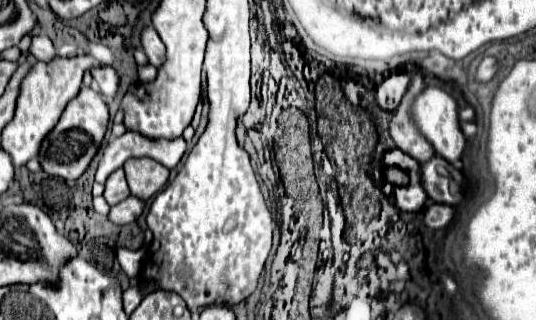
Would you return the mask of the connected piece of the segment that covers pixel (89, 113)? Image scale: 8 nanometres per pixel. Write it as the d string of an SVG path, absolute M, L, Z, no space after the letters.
M84 86L78 92L78 96L74 96L74 100L66 104L62 118L58 120L58 126L54 126L54 130L50 130L50 134L42 140L42 150L38 154L42 170L50 176L76 180L88 168L90 160L98 152L106 126L108 126L108 108L104 100L92 88Z

